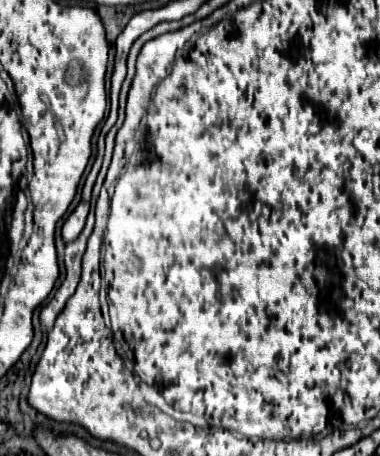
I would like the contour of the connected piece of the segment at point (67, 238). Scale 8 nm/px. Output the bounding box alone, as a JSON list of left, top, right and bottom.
[62,168,98,242]

